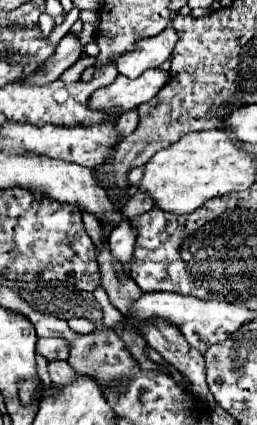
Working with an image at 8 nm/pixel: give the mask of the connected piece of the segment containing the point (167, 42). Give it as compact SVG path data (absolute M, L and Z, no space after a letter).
M166 27L160 35L148 37L148 39L138 39L134 43L132 51L122 53L114 63L118 73L134 79L140 77L146 69L160 67L170 55L176 45L178 33L172 27Z

